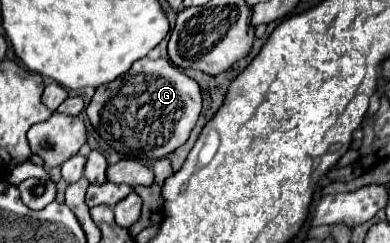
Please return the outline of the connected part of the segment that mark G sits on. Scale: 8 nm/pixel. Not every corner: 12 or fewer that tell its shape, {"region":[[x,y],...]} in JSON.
{"region":[[143,57],[97,87],[87,115],[129,159],[179,149],[201,89]]}

